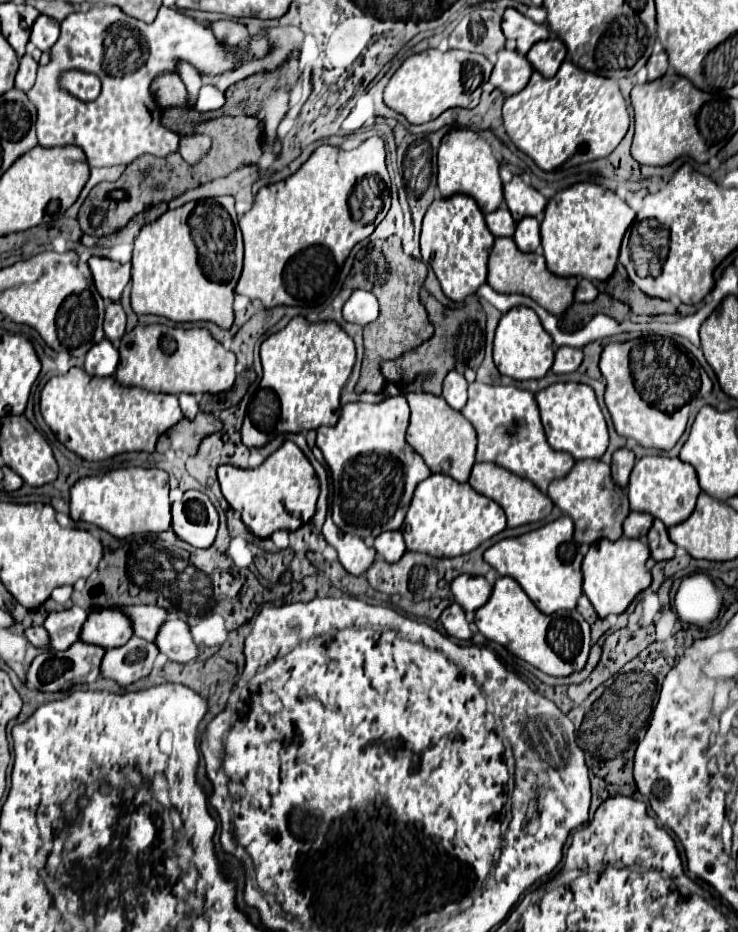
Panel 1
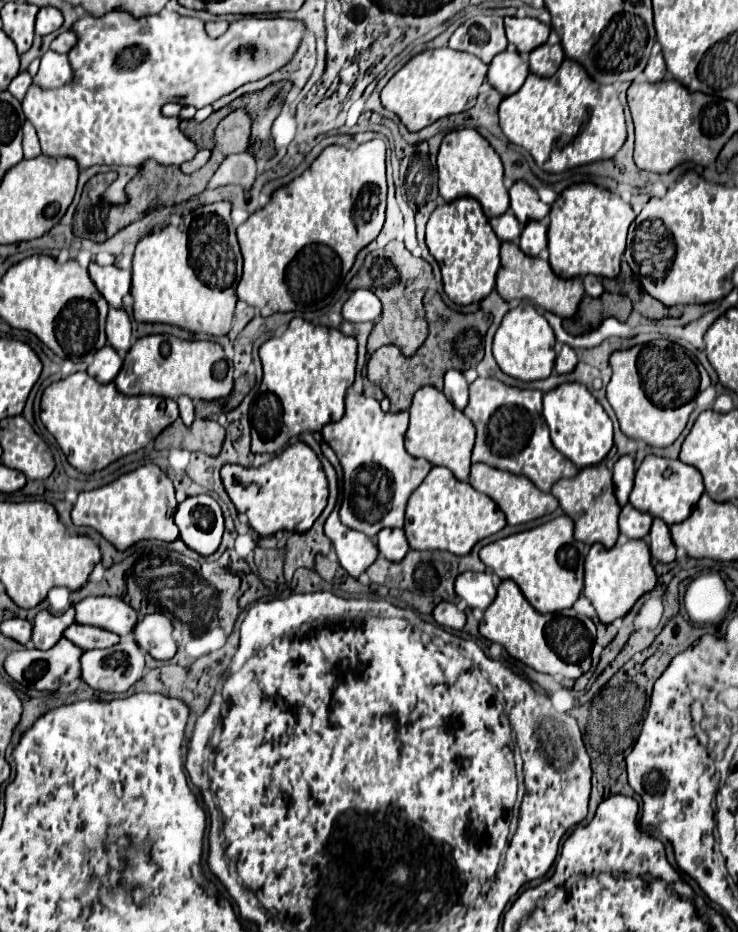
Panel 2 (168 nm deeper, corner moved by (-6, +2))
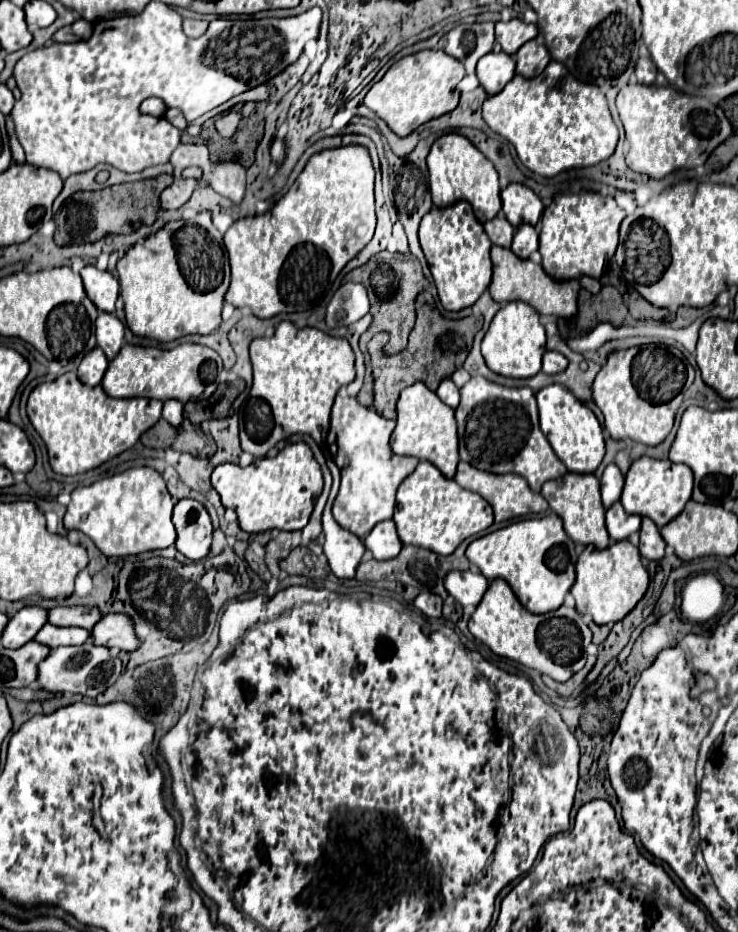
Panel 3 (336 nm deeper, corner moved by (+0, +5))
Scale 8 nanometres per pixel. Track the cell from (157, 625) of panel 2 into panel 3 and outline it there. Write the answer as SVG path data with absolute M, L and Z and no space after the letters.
M109 613L105 615L91 631L95 645L107 645L109 649L123 649L135 651L139 649L141 641L135 633L135 623L129 615L123 613Z

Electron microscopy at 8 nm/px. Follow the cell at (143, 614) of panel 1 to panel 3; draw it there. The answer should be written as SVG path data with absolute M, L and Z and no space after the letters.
M73 605L73 607L53 607L49 609L49 623L59 627L83 627L93 629L95 621L99 621L103 613L99 613L99 607L91 605Z

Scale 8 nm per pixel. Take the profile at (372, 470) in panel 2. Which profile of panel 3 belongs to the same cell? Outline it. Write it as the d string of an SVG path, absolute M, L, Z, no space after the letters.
M335 397L331 427L325 437L333 461L337 463L337 467L341 467L341 489L333 503L333 517L343 529L355 533L361 539L377 523L393 519L395 493L419 463L419 459L415 457L401 457L391 451L389 439L393 429L395 421L389 421L377 411L363 407L355 397Z

